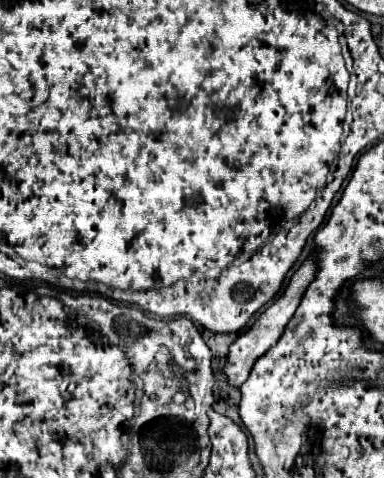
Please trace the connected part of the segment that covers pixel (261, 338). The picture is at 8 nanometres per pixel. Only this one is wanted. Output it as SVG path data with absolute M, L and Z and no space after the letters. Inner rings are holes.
M311 254L311 256L303 262L303 266L295 272L295 276L291 278L291 282L289 282L287 290L283 292L283 296L279 296L279 298L271 304L271 308L267 308L267 310L255 320L255 324L231 344L229 356L227 356L227 364L225 364L225 368L223 368L229 386L239 388L239 386L247 380L247 376L249 376L249 372L251 372L255 360L257 360L259 356L263 356L271 346L275 346L275 342L277 342L279 336L283 334L287 322L293 318L293 314L295 314L295 310L297 310L297 306L299 306L299 302L301 302L301 296L303 296L307 284L315 278L315 272L317 272L317 262L315 262L315 256Z

